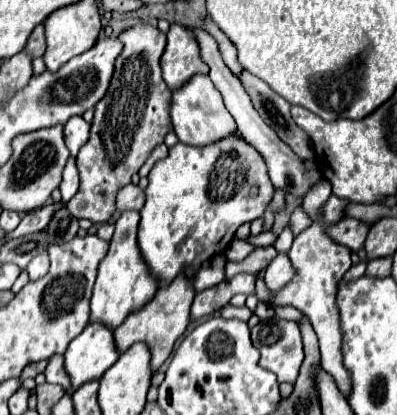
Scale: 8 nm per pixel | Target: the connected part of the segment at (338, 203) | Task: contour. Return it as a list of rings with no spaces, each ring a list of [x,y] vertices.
[[[330,197],[322,209],[322,217],[326,223],[338,223],[342,217],[344,217],[344,207],[348,203],[344,199],[338,199],[338,197]]]

